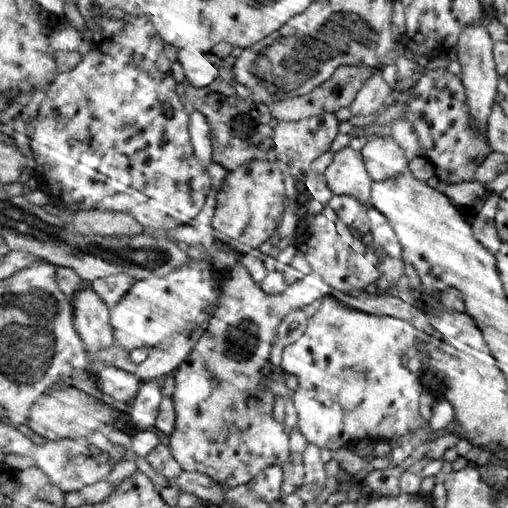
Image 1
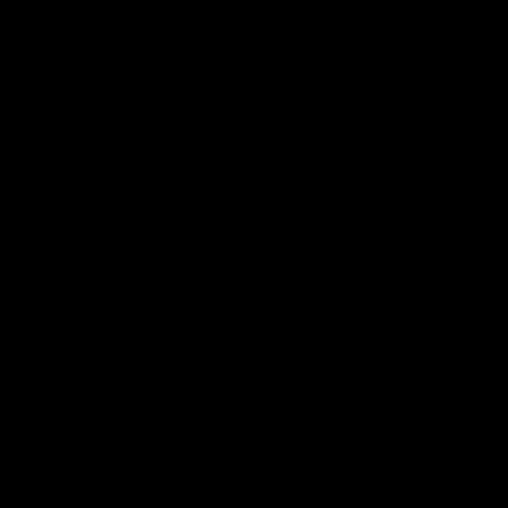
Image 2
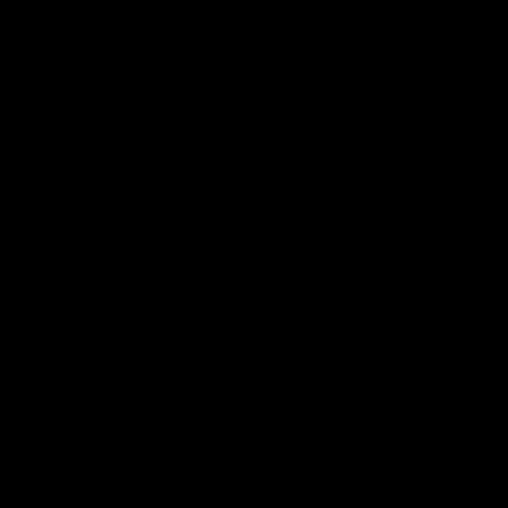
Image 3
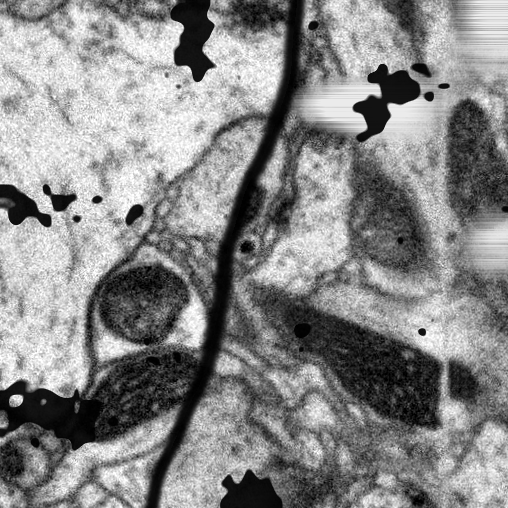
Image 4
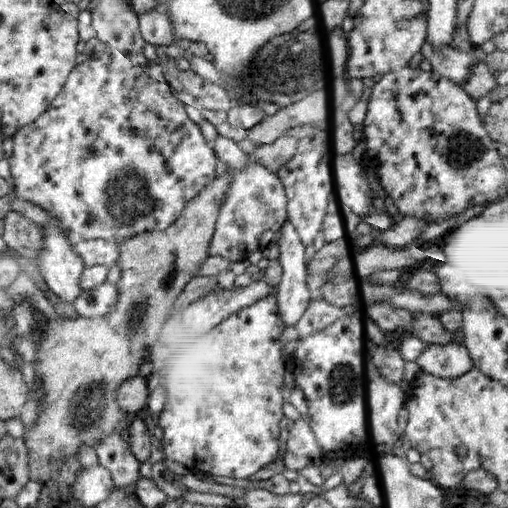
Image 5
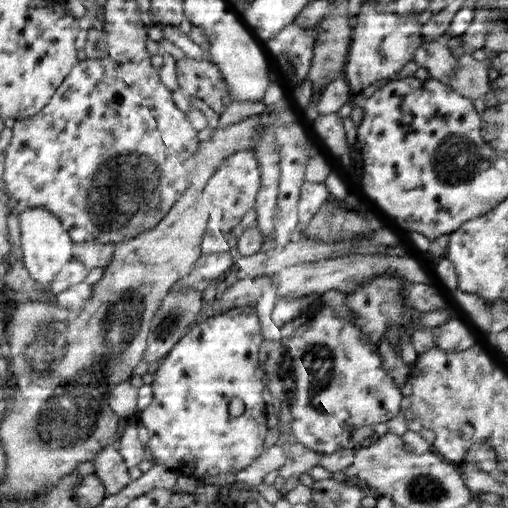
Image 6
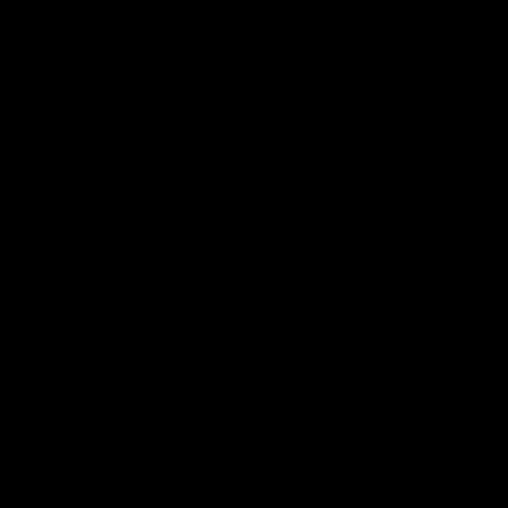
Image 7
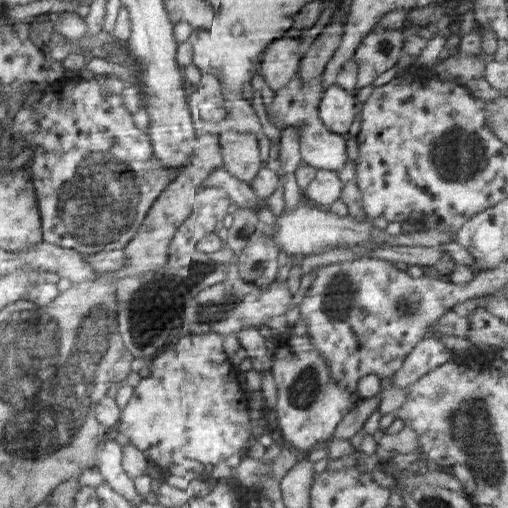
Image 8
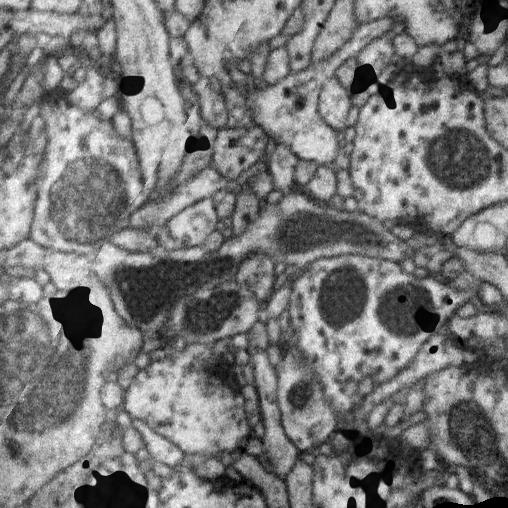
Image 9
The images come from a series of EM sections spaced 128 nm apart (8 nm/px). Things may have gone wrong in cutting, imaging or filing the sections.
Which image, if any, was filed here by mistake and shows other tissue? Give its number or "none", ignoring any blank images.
4

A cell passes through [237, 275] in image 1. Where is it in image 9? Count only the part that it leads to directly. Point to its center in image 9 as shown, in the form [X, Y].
[190, 399]

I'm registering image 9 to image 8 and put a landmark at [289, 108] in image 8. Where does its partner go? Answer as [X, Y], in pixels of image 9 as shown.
[294, 108]

